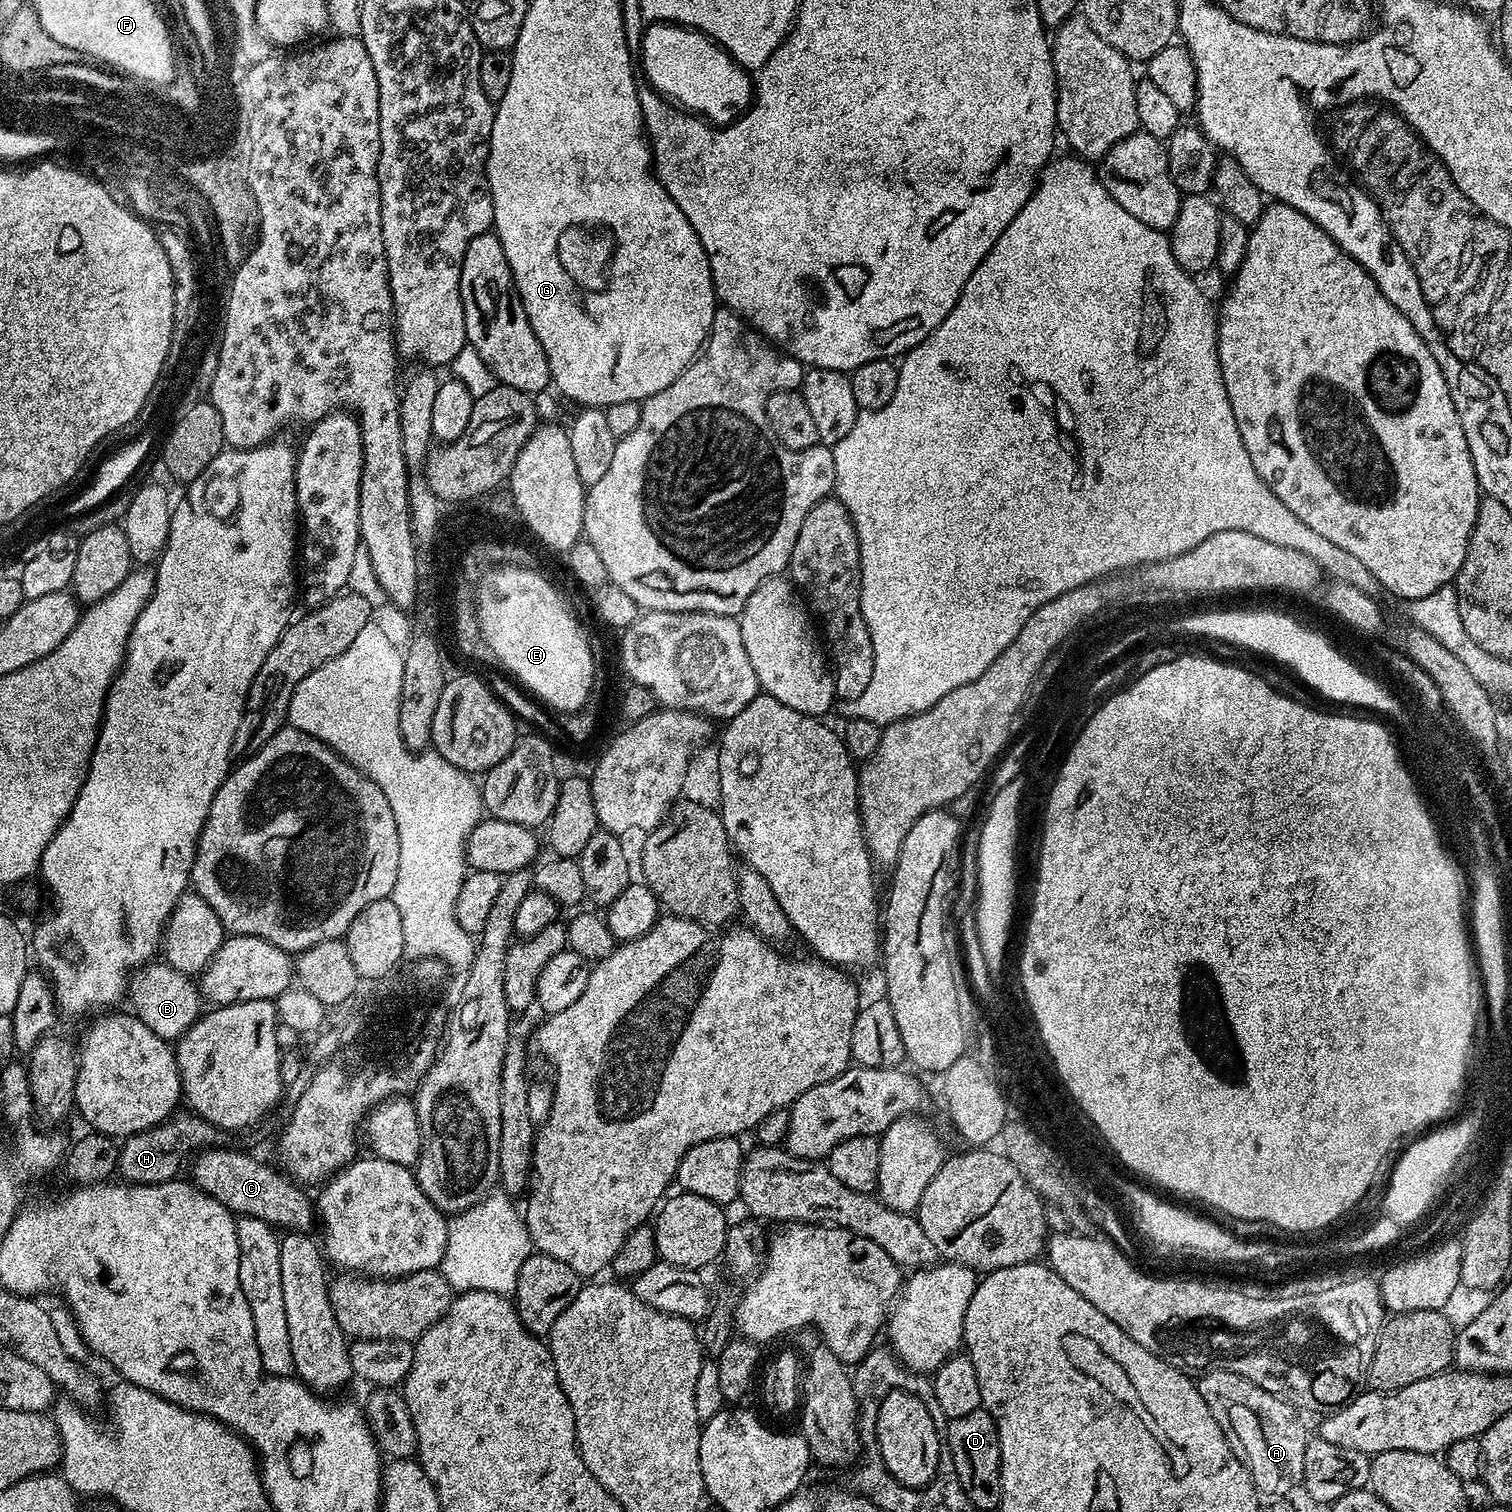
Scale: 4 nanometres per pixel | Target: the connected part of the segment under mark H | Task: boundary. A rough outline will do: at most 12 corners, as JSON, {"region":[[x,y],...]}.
{"region":[[180,1110],[119,1145],[118,1176],[161,1184],[222,1133]]}

